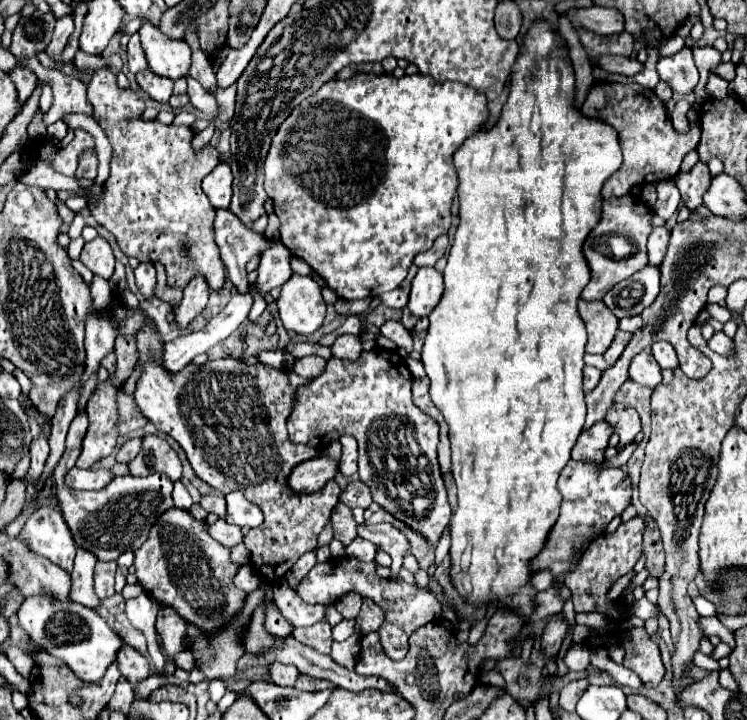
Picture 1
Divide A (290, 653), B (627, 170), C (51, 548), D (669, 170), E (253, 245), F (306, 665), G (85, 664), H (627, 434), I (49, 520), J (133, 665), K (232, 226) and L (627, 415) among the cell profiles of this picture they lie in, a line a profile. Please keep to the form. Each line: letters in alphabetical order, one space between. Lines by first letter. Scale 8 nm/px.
A F
B D
C I
E K
G
H L
J

